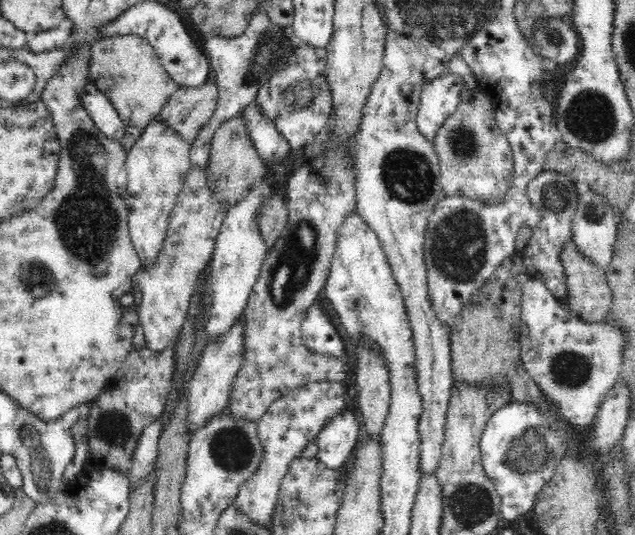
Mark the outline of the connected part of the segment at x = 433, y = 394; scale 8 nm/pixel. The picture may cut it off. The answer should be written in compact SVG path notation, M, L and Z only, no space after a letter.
M387 27L384 45L383 67L380 76L370 89L363 117L358 132L355 134L355 171L357 209L366 225L378 236L382 249L388 257L395 282L401 290L407 310L412 338L416 352L416 370L418 393L422 397L422 414L418 420L420 435L419 473L421 476L434 474L438 468L446 432L446 418L453 386L452 346L450 327L436 317L436 311L430 303L427 284L427 266L425 264L425 237L434 208L446 194L441 185L441 168L434 145L420 132L416 124L420 97L426 80L424 79L425 52L420 51L420 44L410 35L398 33Z

